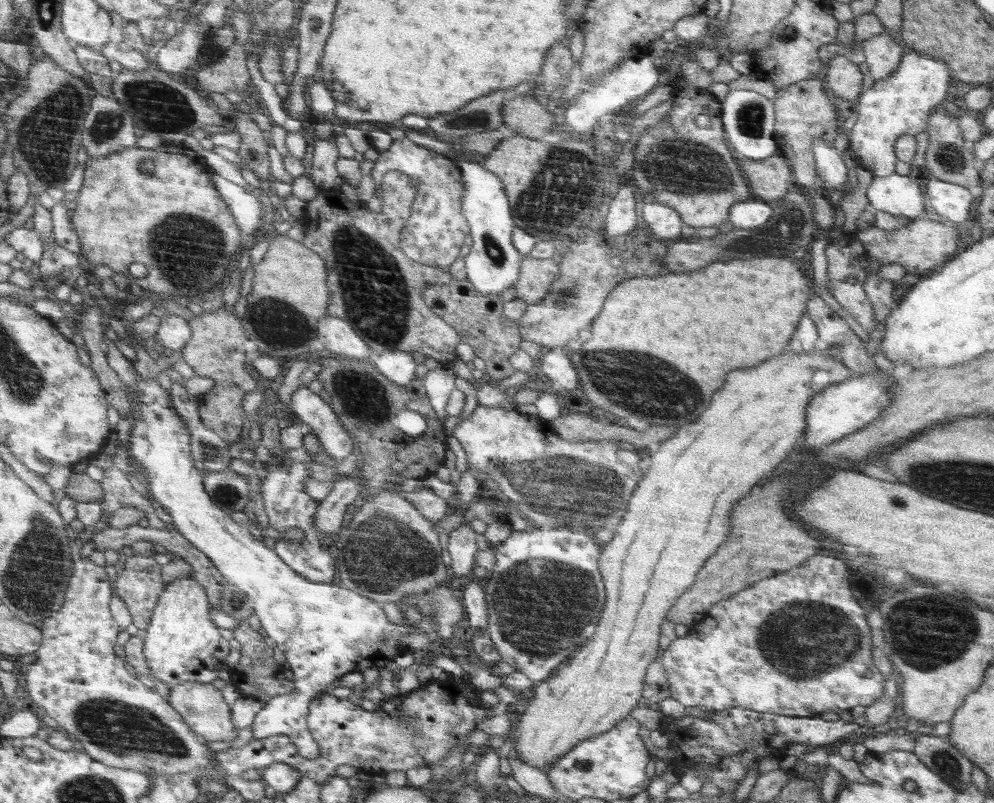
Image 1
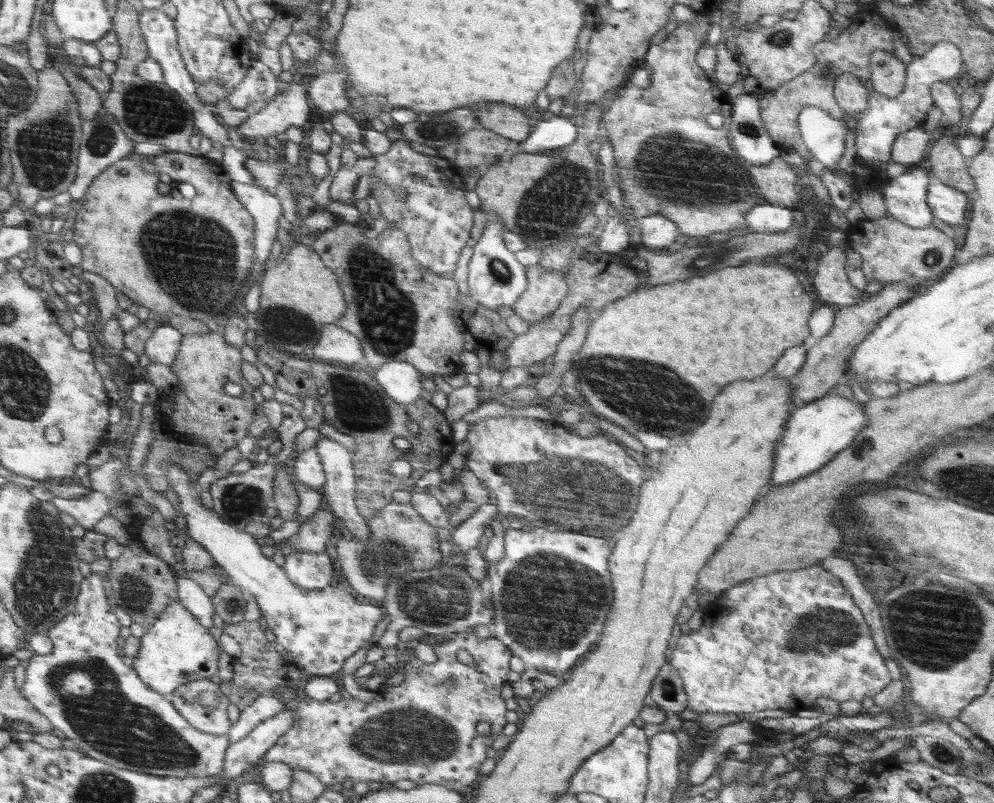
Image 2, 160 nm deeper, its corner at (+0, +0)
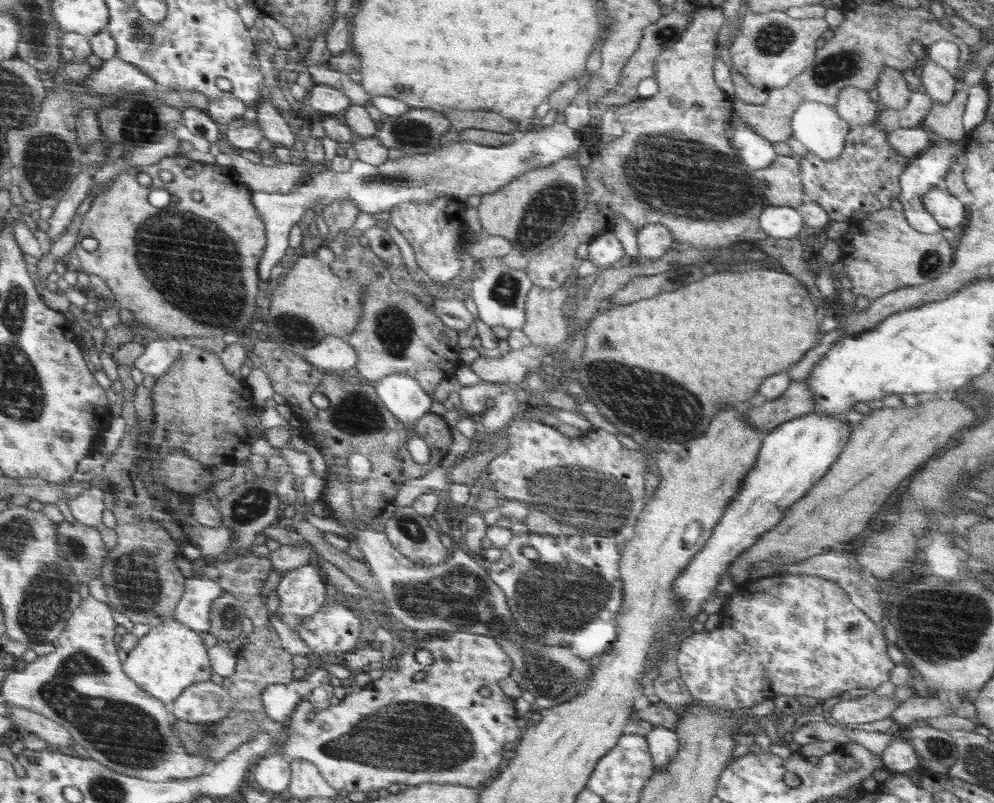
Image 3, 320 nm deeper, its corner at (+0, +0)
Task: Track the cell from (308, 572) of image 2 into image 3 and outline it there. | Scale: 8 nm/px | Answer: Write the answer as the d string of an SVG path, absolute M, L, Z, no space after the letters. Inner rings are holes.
M313 561L289 570L282 576L275 590L280 601L275 614L290 627L299 626L305 622L305 618L311 618L317 614L323 607L324 598L328 598L326 584L322 582L322 576L320 576L320 568Z

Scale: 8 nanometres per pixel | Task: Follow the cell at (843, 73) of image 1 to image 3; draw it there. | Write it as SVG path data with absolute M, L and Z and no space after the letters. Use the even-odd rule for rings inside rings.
M847 86L837 93L837 103L833 106L842 120L852 128L875 125L880 104L872 101L868 92L855 86Z

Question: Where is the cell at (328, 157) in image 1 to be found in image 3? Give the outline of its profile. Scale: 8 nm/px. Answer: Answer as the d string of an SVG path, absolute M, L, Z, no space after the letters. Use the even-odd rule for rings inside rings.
M224 138L216 141L219 146L220 152L229 155L233 159L234 170L242 177L242 180L254 191L268 191L271 193L288 193L292 190L294 184L301 176L309 177L316 170L320 169L320 166L316 164L303 162L301 164L284 163L275 164L274 166L266 166L261 162L252 162L245 159L240 154L236 154L235 150L230 148L230 145Z

